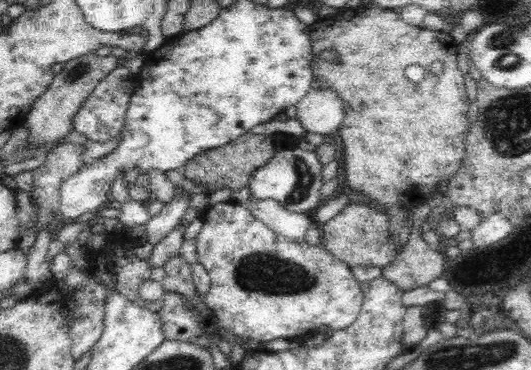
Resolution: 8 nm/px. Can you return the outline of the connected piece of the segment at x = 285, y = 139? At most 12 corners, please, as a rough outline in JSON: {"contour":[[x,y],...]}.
{"contour":[[245,133],[185,163],[187,180],[239,190],[295,136]]}

